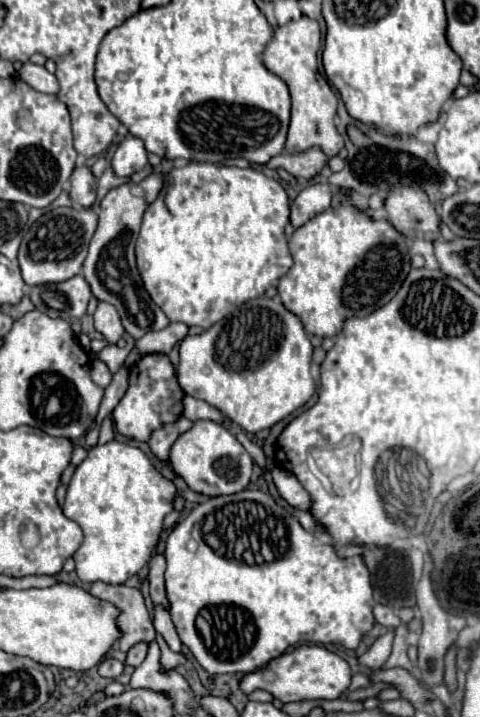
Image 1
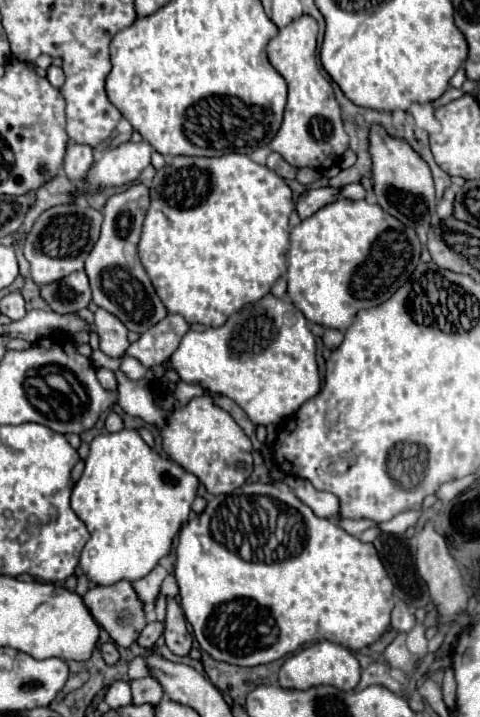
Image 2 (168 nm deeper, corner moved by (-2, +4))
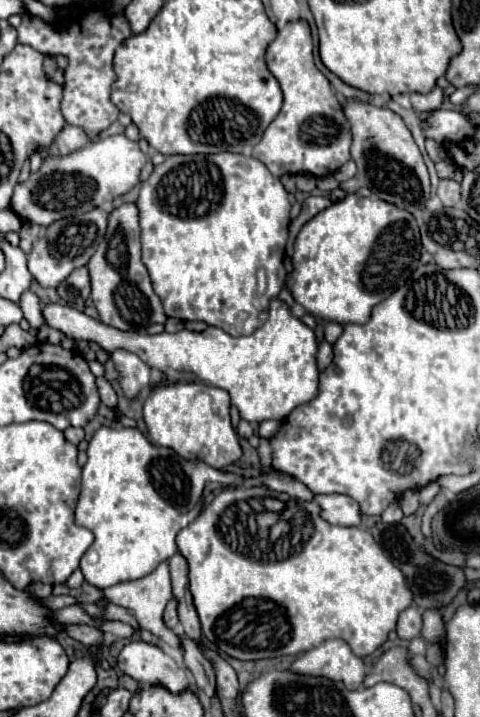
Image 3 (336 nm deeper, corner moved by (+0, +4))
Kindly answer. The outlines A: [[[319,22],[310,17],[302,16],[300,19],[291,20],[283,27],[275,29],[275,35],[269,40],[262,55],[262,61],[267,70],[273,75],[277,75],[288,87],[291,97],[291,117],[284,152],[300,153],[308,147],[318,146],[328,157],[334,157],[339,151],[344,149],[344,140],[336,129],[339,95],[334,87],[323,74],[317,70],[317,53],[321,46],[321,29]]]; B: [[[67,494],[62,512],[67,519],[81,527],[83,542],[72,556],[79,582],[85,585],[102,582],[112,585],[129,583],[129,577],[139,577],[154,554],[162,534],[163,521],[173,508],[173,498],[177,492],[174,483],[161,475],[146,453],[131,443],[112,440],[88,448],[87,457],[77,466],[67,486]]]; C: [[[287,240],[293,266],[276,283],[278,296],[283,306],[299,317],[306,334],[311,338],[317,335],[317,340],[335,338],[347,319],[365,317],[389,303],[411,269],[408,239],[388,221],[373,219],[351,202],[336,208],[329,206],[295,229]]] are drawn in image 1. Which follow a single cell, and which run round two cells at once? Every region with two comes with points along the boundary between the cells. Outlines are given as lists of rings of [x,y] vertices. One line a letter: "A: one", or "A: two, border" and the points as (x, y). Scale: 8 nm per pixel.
A: one
B: one
C: one

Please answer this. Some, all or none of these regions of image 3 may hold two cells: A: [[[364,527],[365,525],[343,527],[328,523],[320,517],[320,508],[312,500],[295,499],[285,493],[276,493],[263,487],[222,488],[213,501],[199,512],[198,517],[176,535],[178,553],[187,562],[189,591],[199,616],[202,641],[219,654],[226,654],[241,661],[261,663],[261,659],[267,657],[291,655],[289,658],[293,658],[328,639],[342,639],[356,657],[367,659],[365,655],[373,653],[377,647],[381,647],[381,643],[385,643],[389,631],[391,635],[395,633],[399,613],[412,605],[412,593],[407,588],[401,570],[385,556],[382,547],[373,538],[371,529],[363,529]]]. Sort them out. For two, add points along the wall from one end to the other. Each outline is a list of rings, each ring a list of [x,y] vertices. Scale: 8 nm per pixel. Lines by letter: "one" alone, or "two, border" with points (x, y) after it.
A: one

